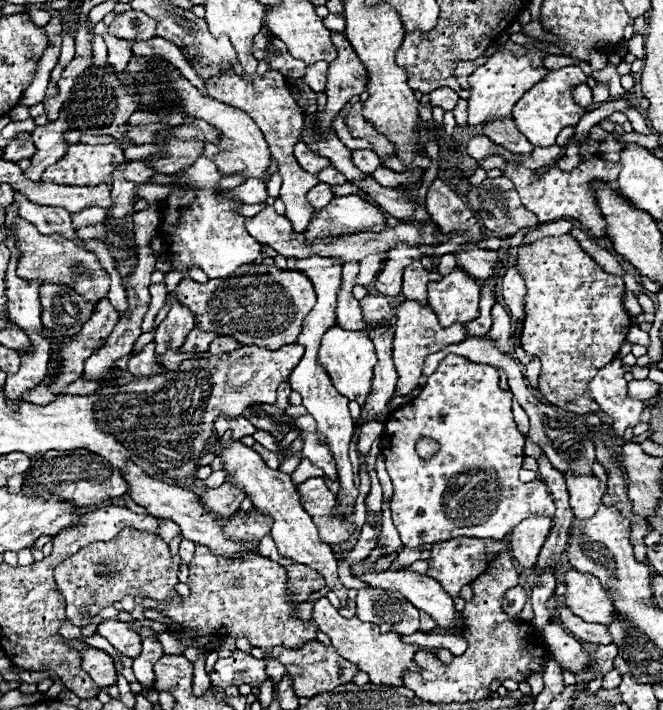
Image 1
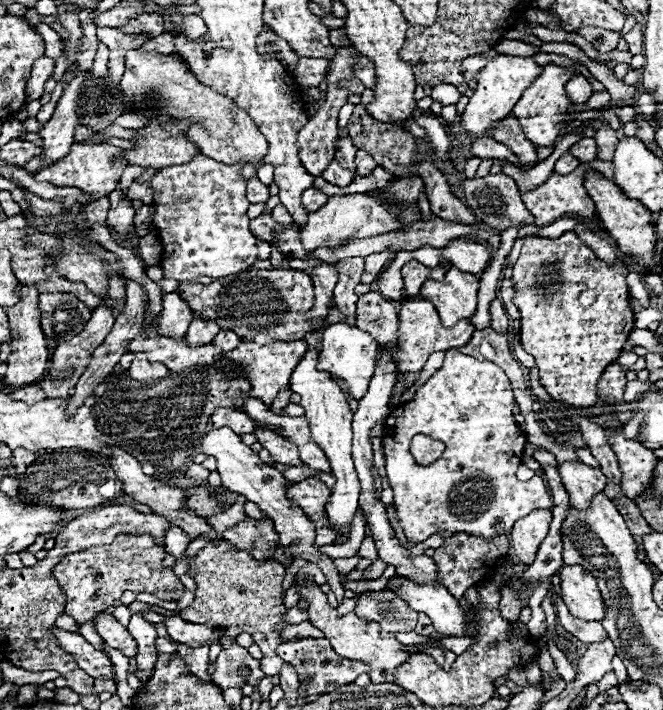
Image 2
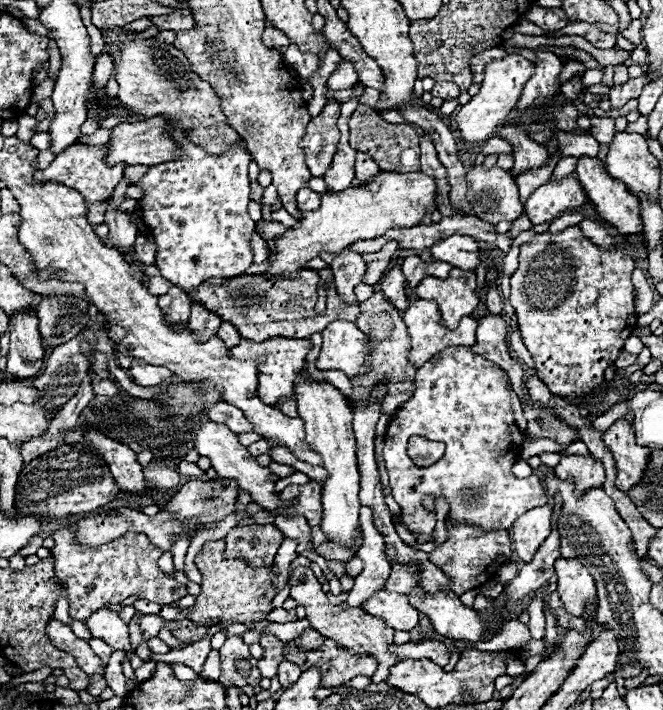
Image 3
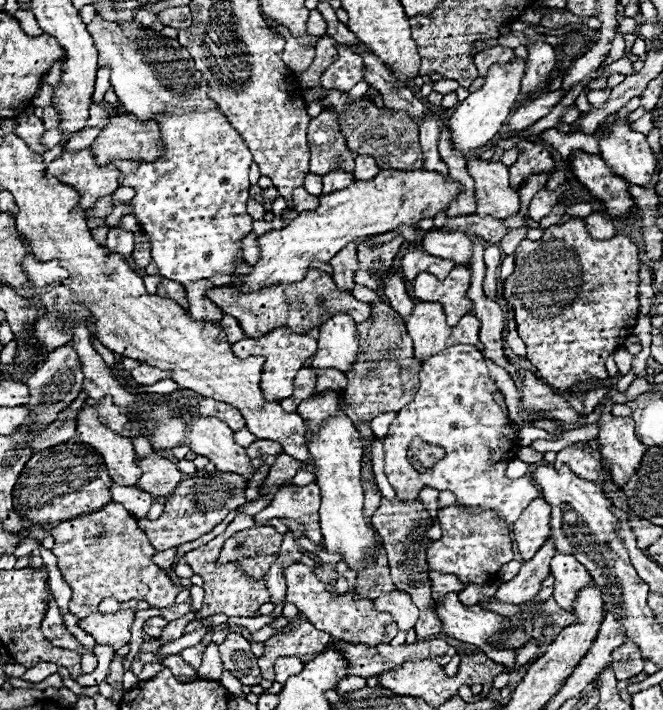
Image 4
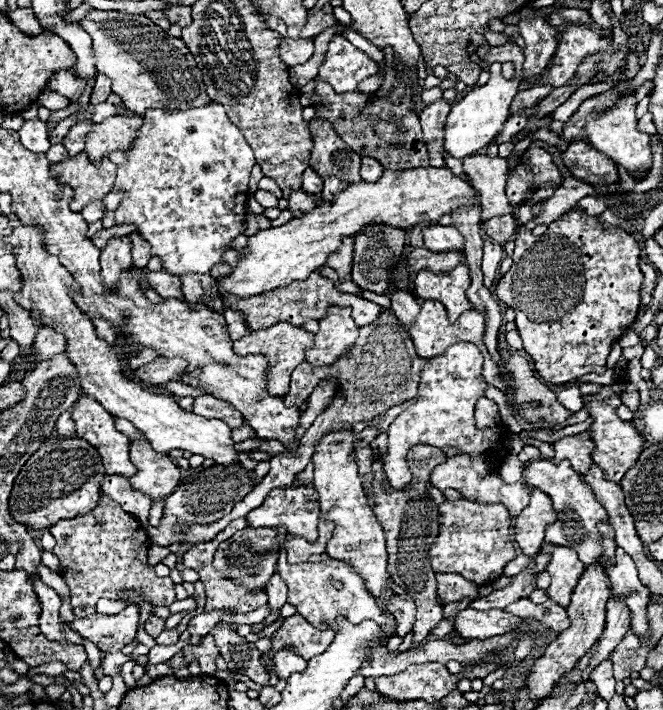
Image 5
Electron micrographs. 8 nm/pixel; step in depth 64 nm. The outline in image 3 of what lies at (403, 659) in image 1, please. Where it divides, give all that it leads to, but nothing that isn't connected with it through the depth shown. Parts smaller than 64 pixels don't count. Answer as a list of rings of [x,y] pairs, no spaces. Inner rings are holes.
[[[298,566],[292,570],[292,574],[290,574],[290,598],[296,600],[300,606],[304,606],[306,620],[322,636],[332,638],[336,644],[346,646],[354,654],[372,654],[378,660],[378,670],[372,676],[372,684],[380,684],[388,678],[390,668],[398,662],[398,658],[386,652],[386,648],[394,642],[394,630],[390,630],[386,626],[384,618],[366,614],[366,610],[362,606],[346,608],[346,610],[342,610],[340,606],[332,606],[326,598],[326,592],[322,590],[322,584],[316,580],[312,570],[306,566]]]

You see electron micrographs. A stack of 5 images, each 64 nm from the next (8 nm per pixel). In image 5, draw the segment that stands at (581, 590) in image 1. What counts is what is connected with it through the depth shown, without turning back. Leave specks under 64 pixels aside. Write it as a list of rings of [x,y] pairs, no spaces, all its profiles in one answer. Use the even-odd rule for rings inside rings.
[[[554,546],[546,570],[550,572],[550,586],[546,588],[548,598],[554,600],[558,606],[568,608],[570,594],[576,588],[580,574],[584,572],[584,564],[578,560],[576,550]]]

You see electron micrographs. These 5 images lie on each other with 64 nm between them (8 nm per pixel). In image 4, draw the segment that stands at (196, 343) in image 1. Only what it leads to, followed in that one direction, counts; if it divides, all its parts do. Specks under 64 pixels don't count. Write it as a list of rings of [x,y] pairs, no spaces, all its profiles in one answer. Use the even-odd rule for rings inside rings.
[[[198,280],[192,282],[186,288],[186,298],[188,298],[188,312],[196,320],[220,320],[224,314],[222,310],[206,296],[206,290],[210,290],[214,284],[208,280]]]

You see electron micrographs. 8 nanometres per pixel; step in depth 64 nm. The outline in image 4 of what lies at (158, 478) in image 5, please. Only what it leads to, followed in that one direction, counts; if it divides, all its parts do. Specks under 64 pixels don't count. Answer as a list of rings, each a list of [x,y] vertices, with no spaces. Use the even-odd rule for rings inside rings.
[[[150,452],[146,458],[138,458],[136,462],[142,470],[142,476],[136,482],[136,488],[162,498],[162,496],[170,496],[178,482],[182,480],[182,472],[176,468],[174,462],[170,462],[168,458],[162,458],[158,452]]]

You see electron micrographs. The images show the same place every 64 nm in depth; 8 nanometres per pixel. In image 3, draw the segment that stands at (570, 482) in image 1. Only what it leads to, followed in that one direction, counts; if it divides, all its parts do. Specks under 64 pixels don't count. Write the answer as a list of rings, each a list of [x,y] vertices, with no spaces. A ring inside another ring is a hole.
[[[562,454],[560,464],[554,468],[560,478],[574,478],[578,494],[586,488],[600,488],[604,484],[604,468],[600,460],[594,456],[576,456],[576,454]]]

